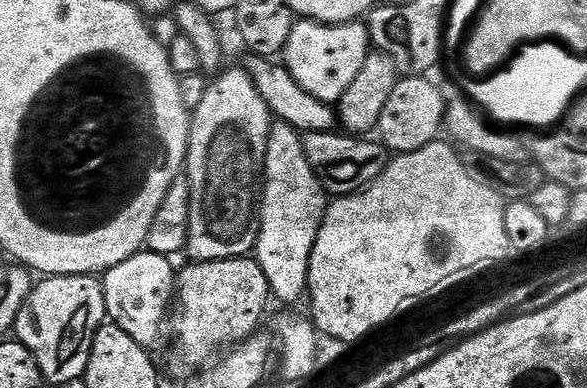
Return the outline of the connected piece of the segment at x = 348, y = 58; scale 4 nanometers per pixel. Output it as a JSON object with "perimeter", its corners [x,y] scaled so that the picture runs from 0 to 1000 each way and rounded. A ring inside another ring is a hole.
{"perimeter":[[[508,52],[497,72],[497,93],[491,93],[484,168],[518,237],[532,237],[538,258],[574,268],[586,237],[593,237],[600,206],[613,196],[613,175],[620,175],[620,155],[632,134],[630,82],[615,54],[554,67],[549,57]]]}

